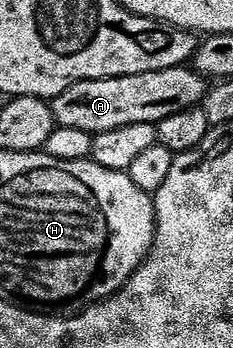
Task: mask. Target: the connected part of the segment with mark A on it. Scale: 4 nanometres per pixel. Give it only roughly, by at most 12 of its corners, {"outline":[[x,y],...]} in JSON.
{"outline":[[191,66],[82,80],[56,96],[58,127],[157,126],[200,107]]}

